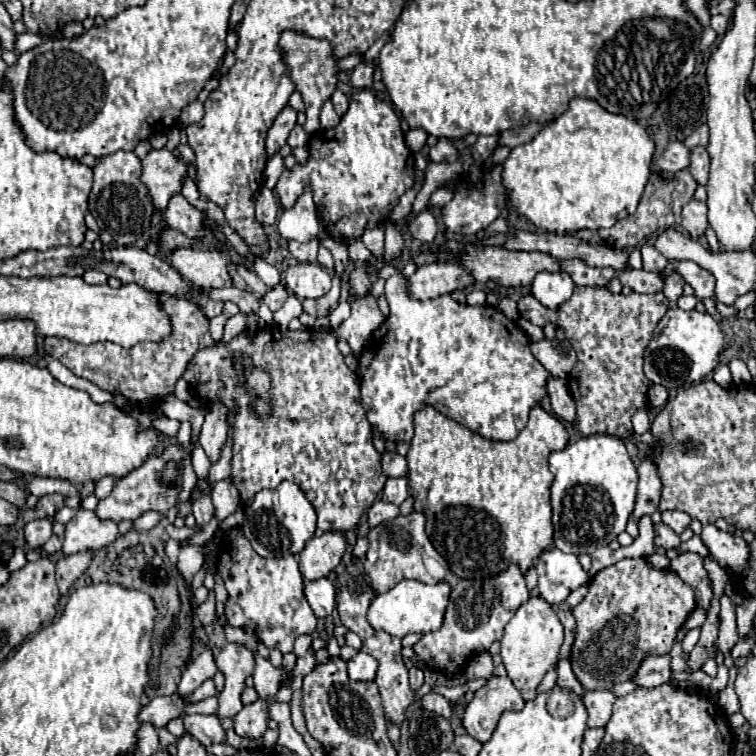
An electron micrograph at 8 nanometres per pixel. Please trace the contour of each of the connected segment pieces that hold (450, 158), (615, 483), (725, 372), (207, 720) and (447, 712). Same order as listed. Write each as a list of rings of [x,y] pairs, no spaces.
[[[440,138],[436,146],[430,148],[430,160],[432,162],[454,162],[458,158],[458,152],[452,144],[452,140]]]
[[[592,434],[568,444],[560,452],[550,454],[550,472],[554,474],[552,484],[552,524],[554,524],[554,546],[568,554],[592,554],[600,546],[608,546],[626,528],[626,522],[634,510],[638,472],[632,464],[622,440]]]
[[[718,366],[714,370],[714,382],[722,388],[730,388],[732,386],[732,376],[730,376],[730,370],[728,366]]]
[[[200,714],[184,716],[184,732],[190,734],[192,738],[196,738],[204,746],[220,744],[226,738],[226,734],[220,726],[220,718],[216,714],[212,714],[212,716],[200,716]]]
[[[428,692],[424,698],[422,698],[422,706],[446,720],[450,720],[452,716],[452,702],[448,698],[444,698],[442,694],[434,694],[434,692]]]

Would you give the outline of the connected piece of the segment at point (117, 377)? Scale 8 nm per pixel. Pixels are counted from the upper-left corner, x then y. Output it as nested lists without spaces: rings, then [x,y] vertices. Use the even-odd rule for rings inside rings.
[[[168,298],[162,304],[162,310],[170,318],[172,332],[168,338],[160,342],[140,342],[132,346],[130,350],[124,350],[118,344],[100,342],[100,344],[84,346],[84,344],[70,342],[66,338],[52,336],[44,340],[44,350],[48,350],[56,360],[60,360],[76,376],[90,380],[92,384],[96,384],[98,388],[110,394],[122,394],[128,402],[144,404],[150,412],[152,406],[156,408],[160,400],[164,400],[168,394],[174,392],[178,378],[184,374],[186,364],[196,354],[196,350],[214,346],[214,338],[210,336],[210,330],[208,330],[208,320],[202,316],[196,304],[188,300]]]

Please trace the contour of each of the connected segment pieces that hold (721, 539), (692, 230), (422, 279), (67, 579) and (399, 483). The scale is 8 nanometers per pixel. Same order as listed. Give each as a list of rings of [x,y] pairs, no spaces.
[[[714,524],[702,526],[700,538],[710,550],[712,558],[726,572],[742,572],[748,560],[748,544],[742,538],[734,538],[730,532],[718,530]]]
[[[692,198],[692,200],[682,208],[682,226],[684,226],[684,230],[686,230],[694,240],[698,240],[700,236],[704,236],[704,230],[708,228],[706,214],[708,214],[706,202],[696,200],[696,198]]]
[[[434,262],[420,266],[408,278],[408,294],[416,300],[432,300],[454,290],[464,290],[474,284],[472,276],[466,274],[458,264]]]
[[[78,552],[72,556],[60,558],[56,562],[56,584],[60,594],[66,594],[68,588],[80,578],[80,574],[84,574],[90,560],[92,560],[92,552]]]
[[[400,476],[400,478],[388,478],[382,490],[382,500],[384,502],[392,502],[396,506],[400,506],[408,496],[408,478]]]

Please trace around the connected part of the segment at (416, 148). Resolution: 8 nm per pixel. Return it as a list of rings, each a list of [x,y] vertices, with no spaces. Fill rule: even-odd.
[[[418,128],[418,130],[410,130],[410,132],[406,134],[406,144],[408,144],[408,148],[410,148],[412,152],[420,152],[420,148],[426,144],[426,138],[428,138],[428,134],[422,132],[420,128]]]

